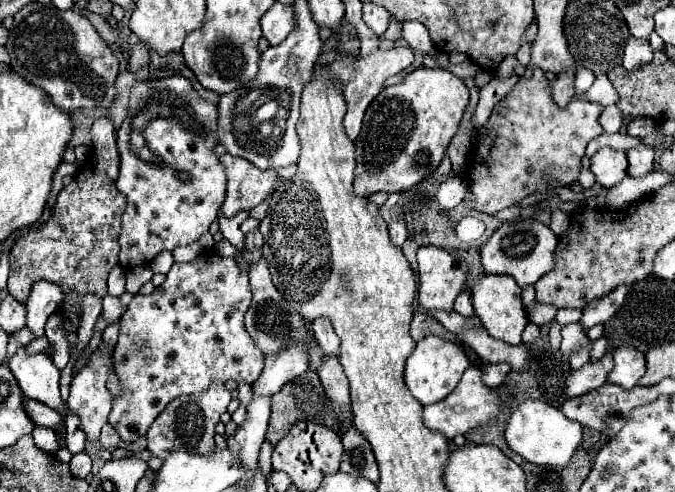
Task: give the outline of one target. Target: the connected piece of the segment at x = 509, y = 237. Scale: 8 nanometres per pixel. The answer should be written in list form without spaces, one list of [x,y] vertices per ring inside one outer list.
[[[539,221],[503,223],[481,247],[481,265],[485,273],[511,275],[521,287],[527,287],[535,285],[547,271],[555,267],[555,247],[557,235]]]

